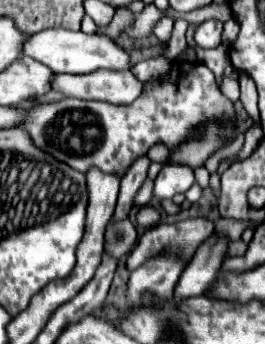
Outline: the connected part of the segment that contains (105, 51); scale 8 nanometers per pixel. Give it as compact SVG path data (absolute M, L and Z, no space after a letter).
M46 28L40 30L36 34L32 34L24 46L22 46L22 54L30 56L42 64L48 64L48 68L52 68L52 72L66 72L66 74L86 74L86 72L94 72L100 68L108 68L108 70L130 70L130 62L128 62L128 54L108 36L88 36L84 32L72 32L72 30L64 30L64 28Z

